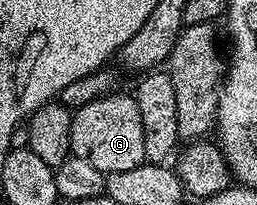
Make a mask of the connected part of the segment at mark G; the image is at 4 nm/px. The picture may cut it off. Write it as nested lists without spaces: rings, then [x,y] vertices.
[[[111,92],[73,111],[72,136],[70,137],[70,152],[73,157],[93,164],[100,168],[102,174],[123,172],[136,168],[146,162],[144,152],[144,124],[140,124],[140,108],[129,93]]]

